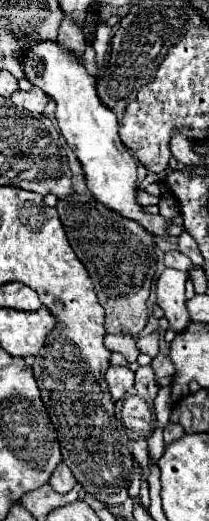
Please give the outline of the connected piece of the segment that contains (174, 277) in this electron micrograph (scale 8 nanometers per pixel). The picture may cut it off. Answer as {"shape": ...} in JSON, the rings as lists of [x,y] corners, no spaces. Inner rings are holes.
{"shape":[[[165,269],[157,281],[157,305],[165,311],[169,325],[179,333],[183,331],[191,319],[185,309],[185,281],[189,275],[177,269]]]}

